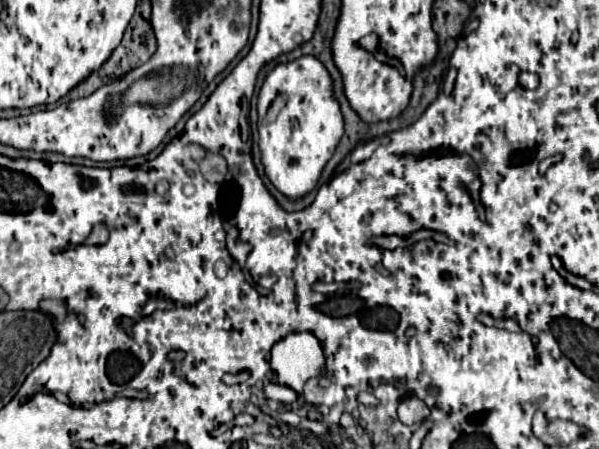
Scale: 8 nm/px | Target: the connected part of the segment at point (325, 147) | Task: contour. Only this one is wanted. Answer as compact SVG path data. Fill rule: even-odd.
M303 55L291 63L277 65L267 75L257 103L261 121L279 93L287 95L287 103L273 123L259 125L259 147L265 173L271 183L283 195L297 199L307 195L317 185L325 163L331 159L339 139L343 137L343 115L337 99L333 97L333 79L317 57Z

